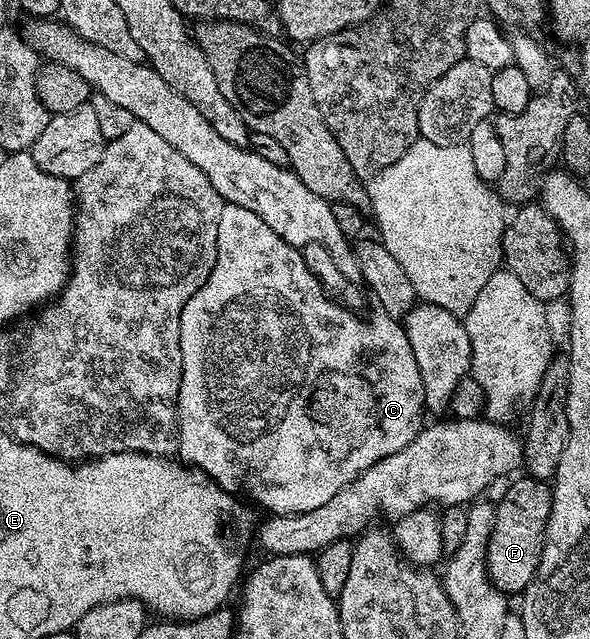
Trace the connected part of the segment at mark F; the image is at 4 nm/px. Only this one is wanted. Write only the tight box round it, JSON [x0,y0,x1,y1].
[487,478,552,597]

